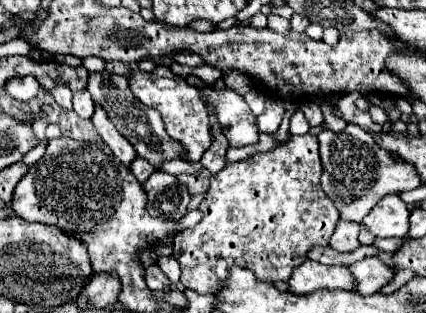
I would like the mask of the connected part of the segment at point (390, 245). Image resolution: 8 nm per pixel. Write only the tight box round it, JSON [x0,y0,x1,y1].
[373,238,403,252]

